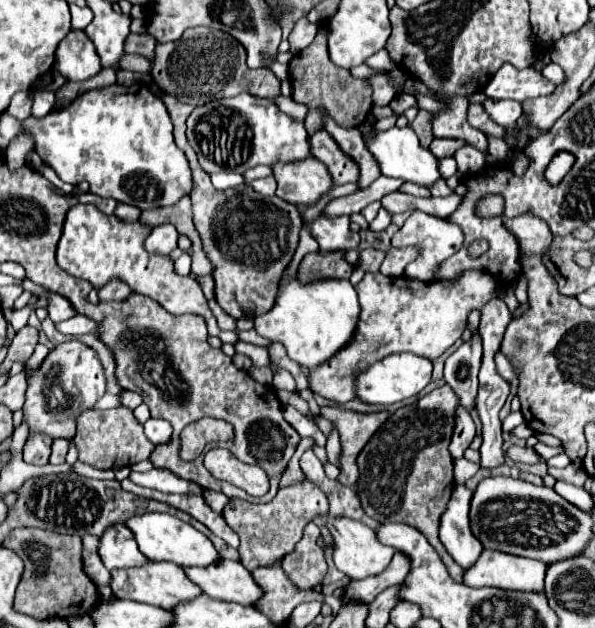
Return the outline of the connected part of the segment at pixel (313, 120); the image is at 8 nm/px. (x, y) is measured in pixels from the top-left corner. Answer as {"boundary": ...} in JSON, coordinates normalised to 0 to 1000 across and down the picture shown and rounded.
{"boundary":[[[536,41],[529,64],[492,89],[486,99],[486,127],[489,127],[489,156],[503,166],[516,169],[516,188],[513,204],[523,213],[543,207],[543,185],[539,175],[546,175],[570,201],[576,204],[597,204],[607,201],[624,175],[624,140],[613,127],[600,127],[587,118],[587,111],[576,111],[563,105],[553,96],[550,83],[550,57],[553,45]]]}

